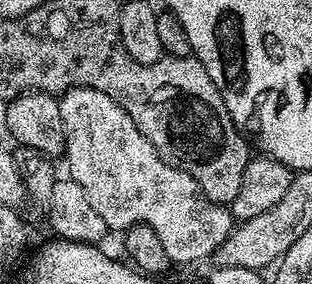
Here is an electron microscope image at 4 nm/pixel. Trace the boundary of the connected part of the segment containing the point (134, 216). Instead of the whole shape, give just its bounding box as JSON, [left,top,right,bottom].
[58,88,236,265]

